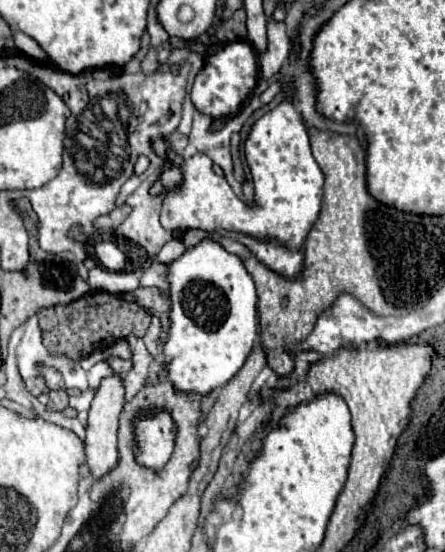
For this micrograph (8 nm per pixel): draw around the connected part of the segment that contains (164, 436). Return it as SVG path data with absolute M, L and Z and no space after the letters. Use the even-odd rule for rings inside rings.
M157 410L153 416L143 416L135 426L137 462L161 470L171 456L175 442L175 424L167 412Z

